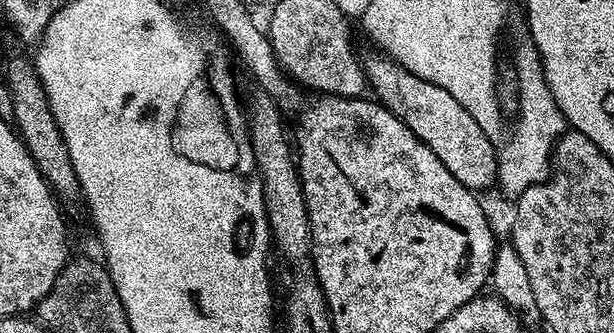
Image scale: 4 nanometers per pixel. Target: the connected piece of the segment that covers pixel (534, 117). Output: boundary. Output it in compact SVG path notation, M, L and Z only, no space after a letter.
M526 44L519 50L519 86L517 85L517 111L519 119L511 130L511 139L501 146L501 157L497 162L497 182L503 185L503 190L510 196L518 196L525 192L525 188L535 186L538 182L546 182L553 170L553 155L555 142L559 135L568 129L567 119L559 111L557 100L543 79L543 63L537 60L537 51L534 45Z

